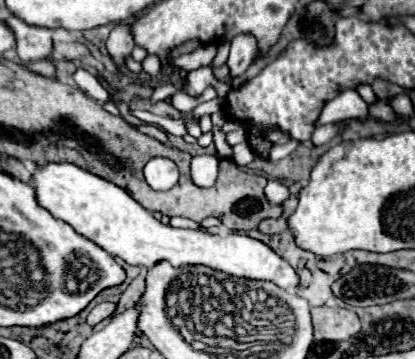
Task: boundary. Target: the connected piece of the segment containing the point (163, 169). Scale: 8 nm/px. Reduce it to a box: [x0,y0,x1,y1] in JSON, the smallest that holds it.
[144,158,178,190]

